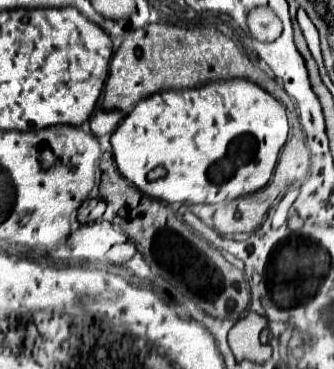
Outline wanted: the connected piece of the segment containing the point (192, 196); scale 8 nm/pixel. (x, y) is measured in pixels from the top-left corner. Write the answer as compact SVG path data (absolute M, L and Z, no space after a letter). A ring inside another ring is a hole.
M220 79L220 81L210 81L206 85L200 85L200 87L190 87L190 89L182 89L182 91L176 91L176 89L170 89L170 91L160 91L160 93L154 93L146 99L142 99L130 113L128 117L120 123L120 127L112 133L112 153L114 153L114 159L116 159L116 165L118 165L118 171L130 181L134 183L142 193L154 197L154 199L160 199L160 201L166 201L166 203L222 203L222 201L232 201L232 199L238 199L242 195L248 195L248 193L254 193L258 191L260 187L266 187L272 173L274 173L274 167L276 167L276 161L278 161L278 153L282 149L282 145L286 143L286 137L288 137L288 117L286 117L286 109L284 105L274 99L268 91L264 91L262 87L258 87L256 83L248 81L248 79ZM156 167L164 167L164 175L160 175L158 179L150 179L150 171L156 169Z

